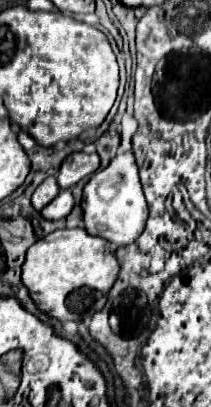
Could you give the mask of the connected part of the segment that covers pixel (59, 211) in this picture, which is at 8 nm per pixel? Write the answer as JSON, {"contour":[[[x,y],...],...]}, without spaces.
{"contour":[[[63,190],[63,192],[59,192],[59,196],[53,200],[53,202],[49,202],[43,210],[41,210],[41,216],[45,218],[45,220],[59,220],[59,218],[65,218],[69,212],[71,212],[71,208],[73,208],[73,196],[71,196],[71,190]]]}

